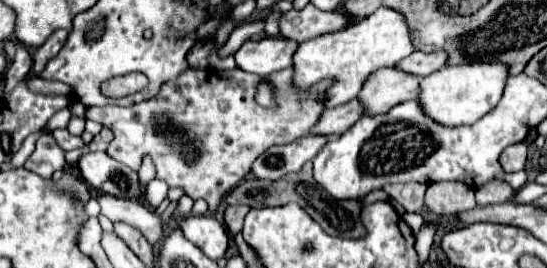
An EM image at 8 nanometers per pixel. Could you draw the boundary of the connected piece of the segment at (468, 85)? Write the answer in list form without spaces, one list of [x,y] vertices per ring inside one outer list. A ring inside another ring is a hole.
[[[474,62],[462,66],[446,66],[426,78],[422,78],[422,90],[418,100],[422,102],[424,112],[444,126],[474,124],[486,112],[490,112],[502,98],[506,86],[508,70],[502,62]]]

